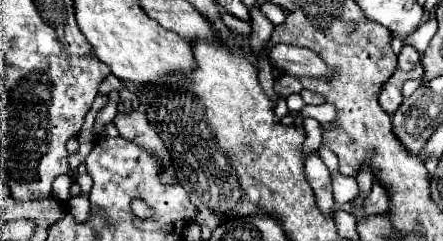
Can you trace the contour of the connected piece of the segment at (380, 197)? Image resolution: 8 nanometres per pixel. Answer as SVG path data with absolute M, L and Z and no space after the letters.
M377 179L373 181L373 189L365 201L365 211L367 213L387 213L389 211L389 191L387 187L383 187L383 183L379 183Z

